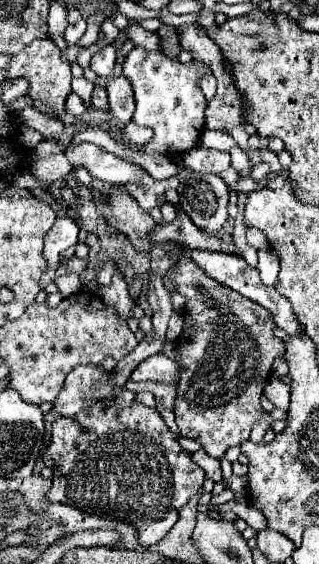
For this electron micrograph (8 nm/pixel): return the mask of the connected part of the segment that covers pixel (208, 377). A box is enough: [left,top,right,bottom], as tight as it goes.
[172,253,284,459]

